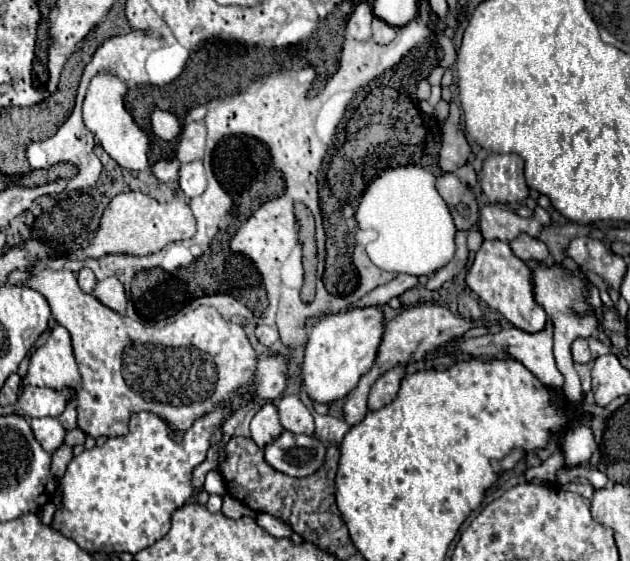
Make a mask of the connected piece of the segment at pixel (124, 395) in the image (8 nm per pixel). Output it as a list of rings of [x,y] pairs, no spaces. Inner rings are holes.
[[[35,266],[29,270],[29,276],[21,284],[43,294],[49,302],[53,318],[71,334],[73,352],[81,374],[81,386],[77,392],[77,422],[79,428],[83,428],[83,432],[93,438],[123,436],[123,432],[127,432],[131,412],[141,410],[149,410],[167,420],[171,430],[175,430],[175,436],[179,438],[199,416],[215,408],[227,396],[233,396],[239,384],[247,384],[247,380],[251,380],[255,372],[257,356],[249,344],[247,334],[243,332],[244,326],[256,327],[255,320],[233,319],[236,324],[223,320],[219,312],[211,306],[197,306],[193,310],[185,310],[184,307],[174,316],[161,322],[153,322],[153,326],[149,326],[135,322],[129,316],[107,308],[95,296],[85,294],[77,286],[75,274],[69,270]]]

